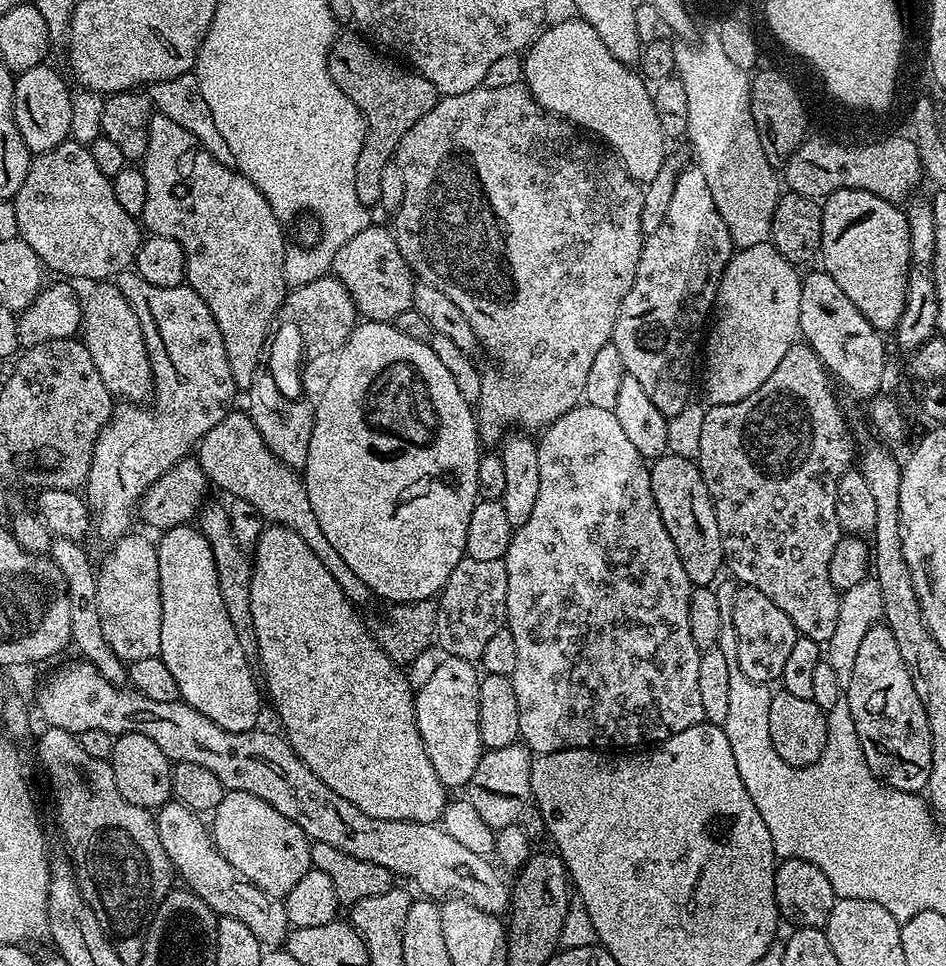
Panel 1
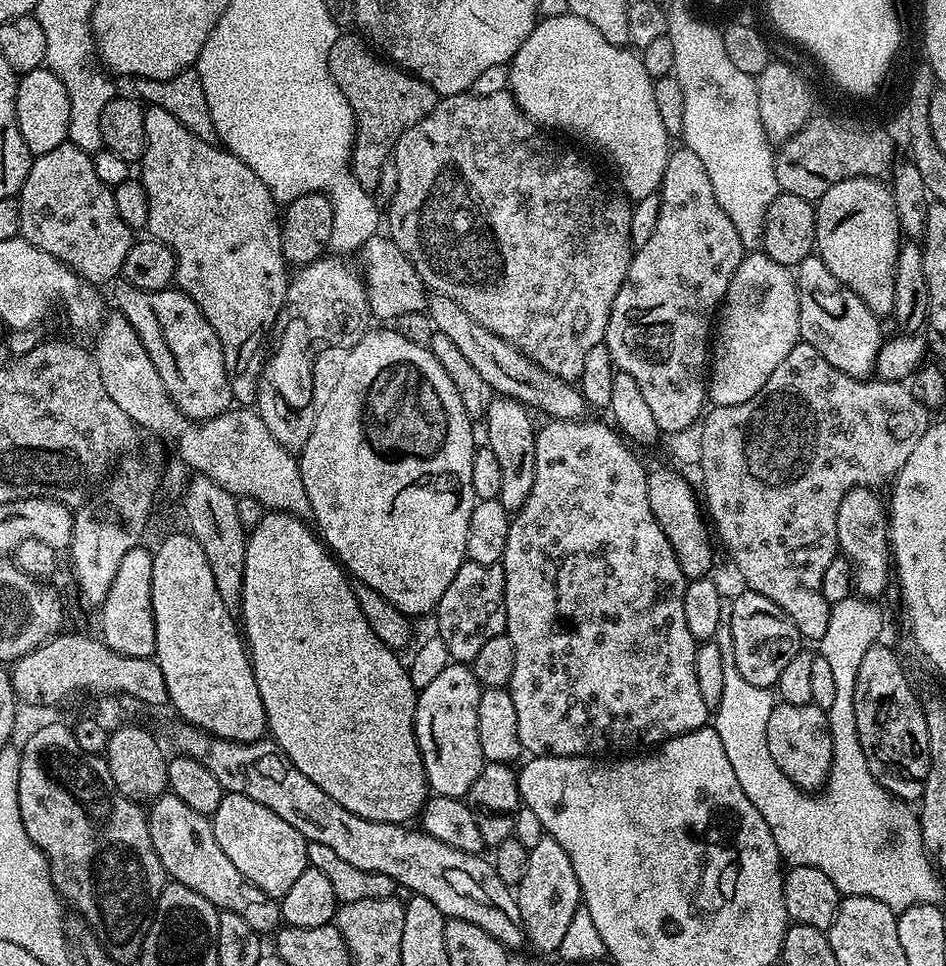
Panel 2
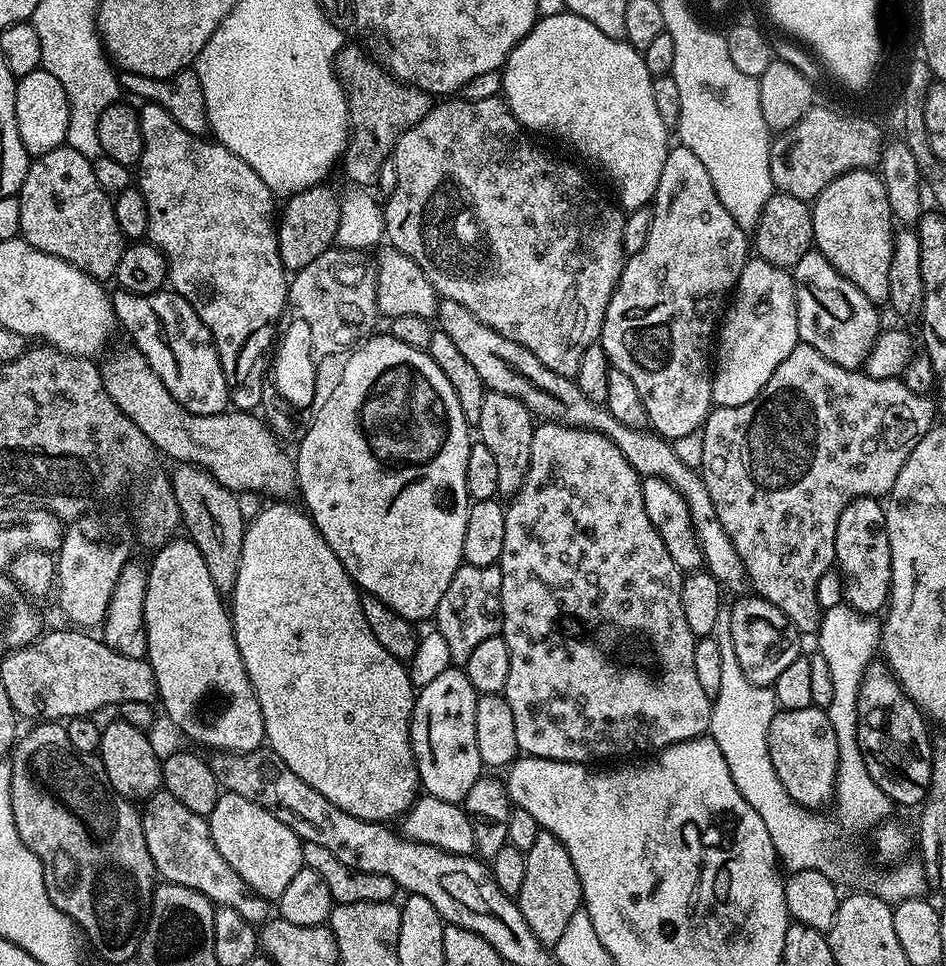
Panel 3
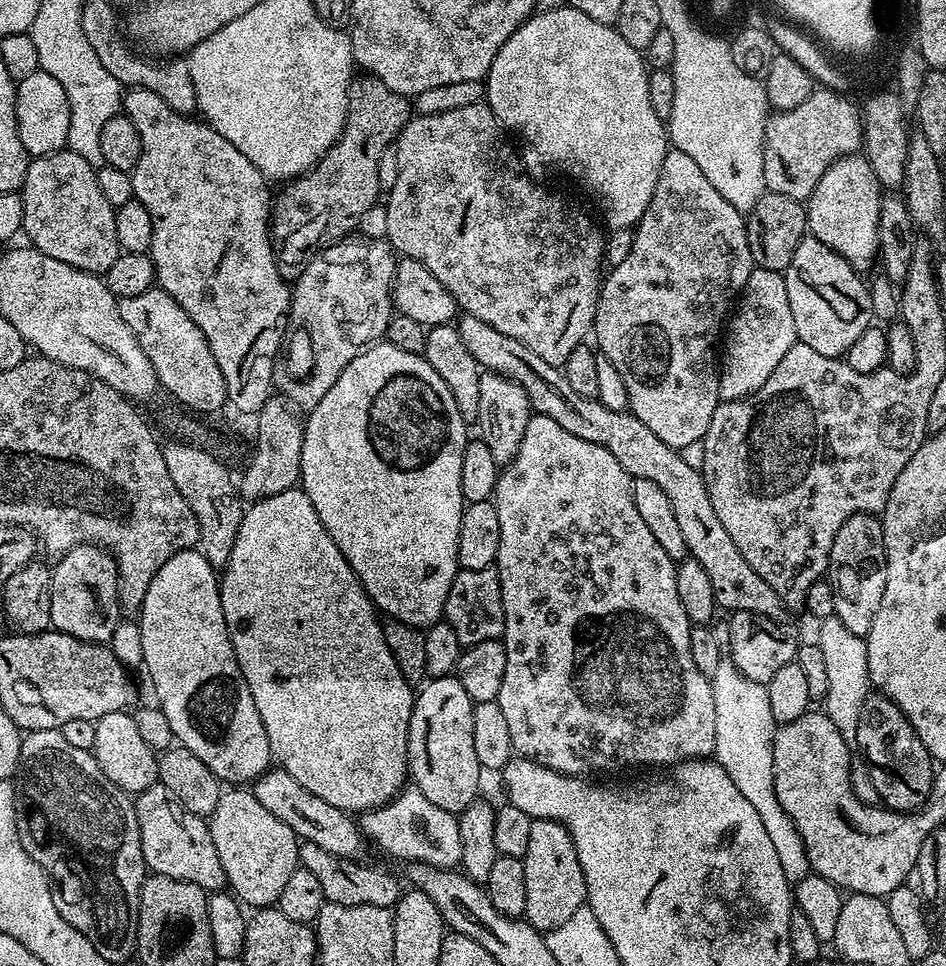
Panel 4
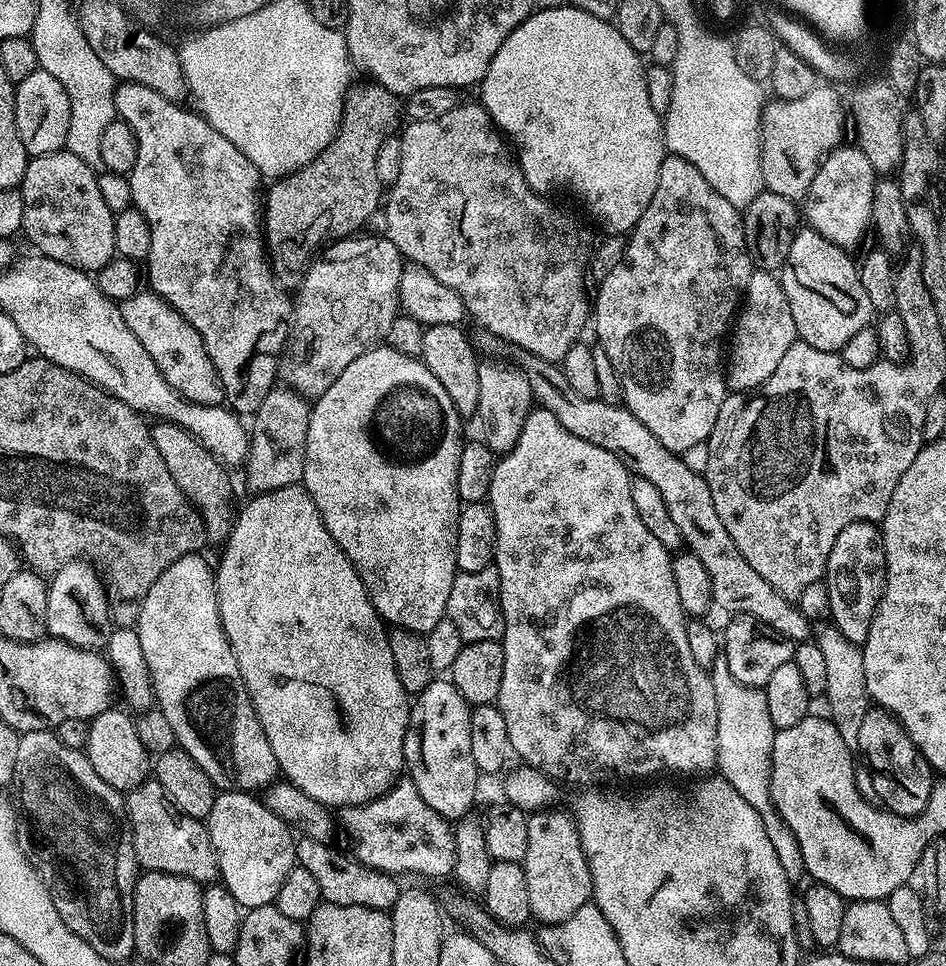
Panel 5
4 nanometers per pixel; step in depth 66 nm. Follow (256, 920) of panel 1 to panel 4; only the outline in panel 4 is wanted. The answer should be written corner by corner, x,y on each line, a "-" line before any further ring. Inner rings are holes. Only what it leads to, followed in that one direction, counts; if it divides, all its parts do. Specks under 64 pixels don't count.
158,782
139,793
134,803
142,858
149,873
194,882
194,886
202,886
209,894
221,891
227,885
228,879
222,870
218,850
214,850
212,829
205,817
190,814
176,801
174,794

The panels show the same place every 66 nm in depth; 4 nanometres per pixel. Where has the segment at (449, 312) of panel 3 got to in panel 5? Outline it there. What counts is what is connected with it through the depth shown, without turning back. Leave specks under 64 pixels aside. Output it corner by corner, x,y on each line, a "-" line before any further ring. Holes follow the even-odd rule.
527,354
521,357
518,362
528,376
532,398
537,405
550,410
570,434
578,434
578,438
586,438
586,442
610,450
618,462
628,467
632,476
646,478
646,482
662,493
662,502
666,502
670,518
674,518
678,525
681,541
687,551
698,554
702,566
706,566
706,574
710,574
712,598
717,609
725,608
728,614
758,618
793,642
807,640
813,635
813,625
800,613
799,607
789,597
774,590
774,586
770,586
770,582
766,582
766,578
742,558
742,550
734,546
734,538
730,538
726,526
722,526
722,518
718,518
718,510
714,510
710,486
701,473
686,466
683,455
666,450
666,446
662,446
662,442
658,442
658,438
654,438
654,434
650,434
650,430
646,430
623,403
607,404
602,399
582,398
582,394
575,392
570,382
566,382
566,374
559,363

